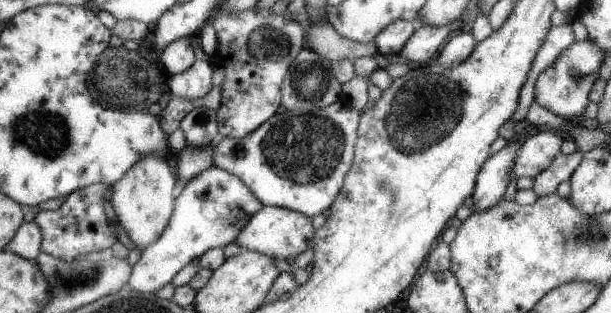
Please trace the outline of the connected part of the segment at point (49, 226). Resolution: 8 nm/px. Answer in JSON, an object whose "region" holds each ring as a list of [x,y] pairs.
{"region":[[[103,183],[91,184],[65,196],[57,210],[40,210],[33,222],[39,226],[43,235],[41,252],[70,262],[79,257],[94,258],[103,250],[113,247],[118,239],[109,227],[109,207],[104,198],[108,190],[109,186]]]}

